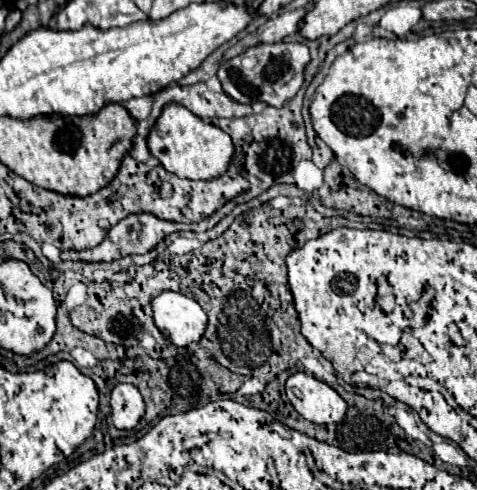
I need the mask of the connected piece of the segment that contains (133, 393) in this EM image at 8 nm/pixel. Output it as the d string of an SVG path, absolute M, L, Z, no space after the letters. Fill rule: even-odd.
M116 384L110 394L112 422L116 428L130 430L144 416L144 398L134 384Z

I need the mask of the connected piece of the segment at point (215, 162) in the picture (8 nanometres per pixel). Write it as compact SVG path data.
M170 102L162 108L162 114L152 126L146 142L150 154L158 158L168 172L190 180L210 180L220 176L234 154L232 140L224 130L210 122L204 122L202 118L194 116L188 108L176 102Z

